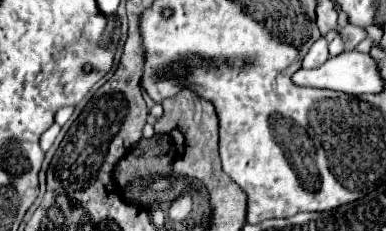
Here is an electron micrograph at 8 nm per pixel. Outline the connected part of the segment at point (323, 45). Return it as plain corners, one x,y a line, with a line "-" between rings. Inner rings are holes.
321,37
319,41
315,41
309,49
309,53
303,59
303,67
319,67
329,59
329,51
327,51
327,41

